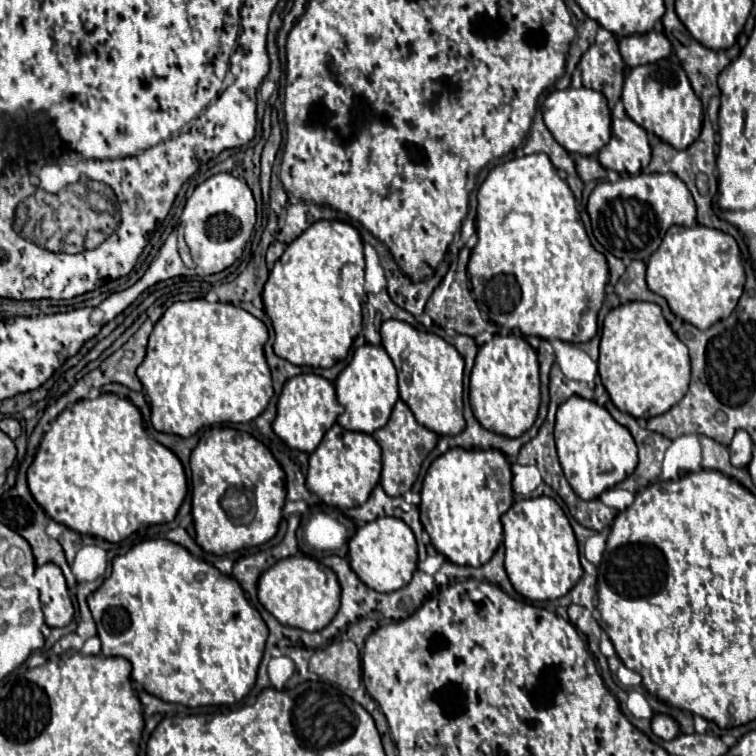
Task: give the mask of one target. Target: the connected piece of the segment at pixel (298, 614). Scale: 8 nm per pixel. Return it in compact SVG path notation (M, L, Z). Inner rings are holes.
M290 556L260 576L258 600L282 626L318 632L336 616L340 608L340 584L334 572L320 562L306 556Z

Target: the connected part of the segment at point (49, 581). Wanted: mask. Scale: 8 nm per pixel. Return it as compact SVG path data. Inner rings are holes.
M44 564L36 570L36 580L46 624L50 628L70 624L74 618L74 606L68 596L68 586L62 570L56 564Z

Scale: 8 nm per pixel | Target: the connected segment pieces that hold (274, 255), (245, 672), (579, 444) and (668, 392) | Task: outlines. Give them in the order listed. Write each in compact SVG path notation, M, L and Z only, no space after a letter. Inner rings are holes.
M272 242L270 246L268 246L268 252L266 252L266 262L268 262L268 266L272 266L280 256L282 256L282 252L284 252L284 244L280 244L280 242Z
M144 540L144 542L136 544L134 548L130 548L126 554L116 556L112 562L112 576L108 580L104 580L104 584L96 592L92 592L92 596L88 596L88 606L90 606L90 612L92 612L96 628L98 628L98 638L102 640L102 654L126 658L132 664L132 672L130 672L132 680L142 684L148 694L152 694L164 702L176 702L176 704L184 704L190 708L234 704L234 702L240 702L252 690L252 686L256 682L258 664L262 660L262 650L264 650L264 644L268 638L268 628L266 628L264 620L248 604L240 584L236 584L234 578L220 574L214 566L206 564L204 560L194 558L188 550L184 550L182 546L178 546L170 540Z
M572 396L560 404L554 436L564 476L582 500L598 498L604 490L628 478L636 468L636 444L632 434L622 424L616 424L604 406L592 400Z
M626 302L604 318L598 374L620 412L648 420L668 412L686 394L690 384L688 348L672 332L658 304Z

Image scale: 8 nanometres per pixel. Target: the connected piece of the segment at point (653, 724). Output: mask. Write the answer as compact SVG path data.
M654 714L650 720L650 728L662 740L674 740L678 736L678 724L666 714Z

